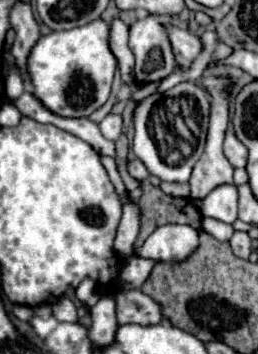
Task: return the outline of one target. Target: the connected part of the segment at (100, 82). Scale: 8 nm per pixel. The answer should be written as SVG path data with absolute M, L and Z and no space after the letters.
M99 18L79 28L41 36L31 50L27 68L35 96L51 112L67 118L87 118L107 102L117 68L117 58L109 48L109 24Z

